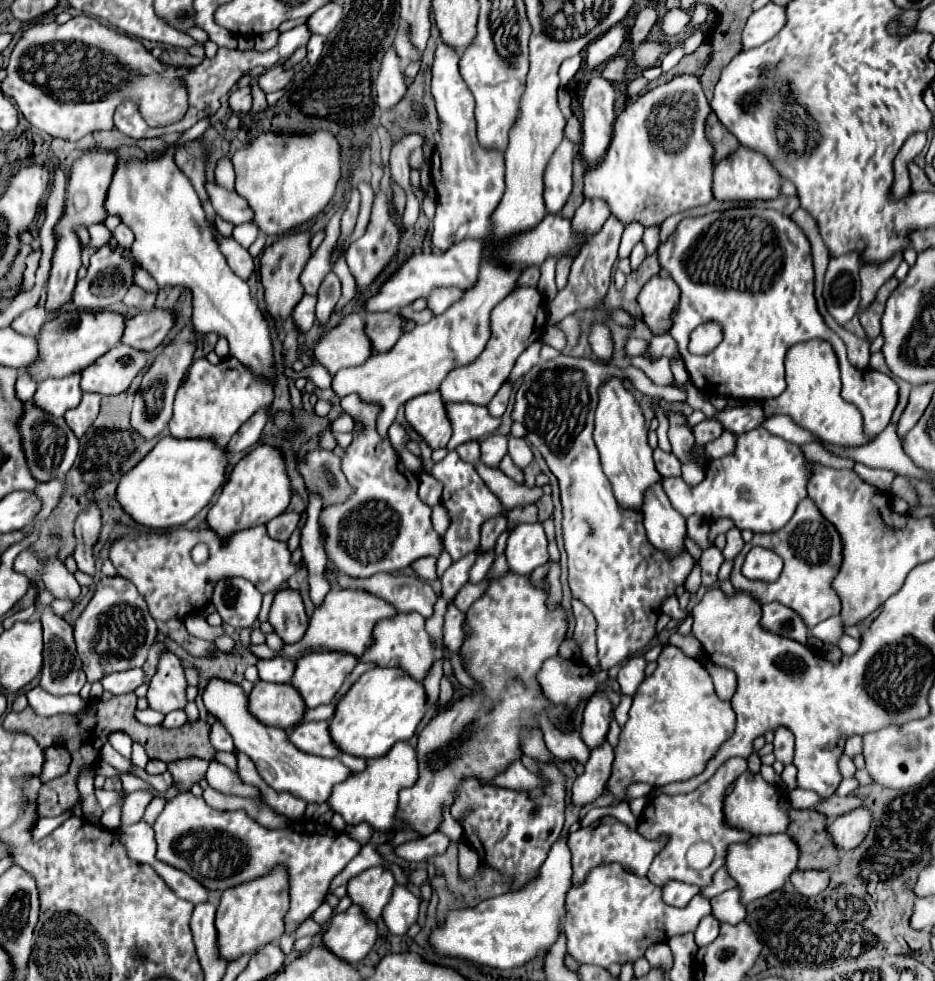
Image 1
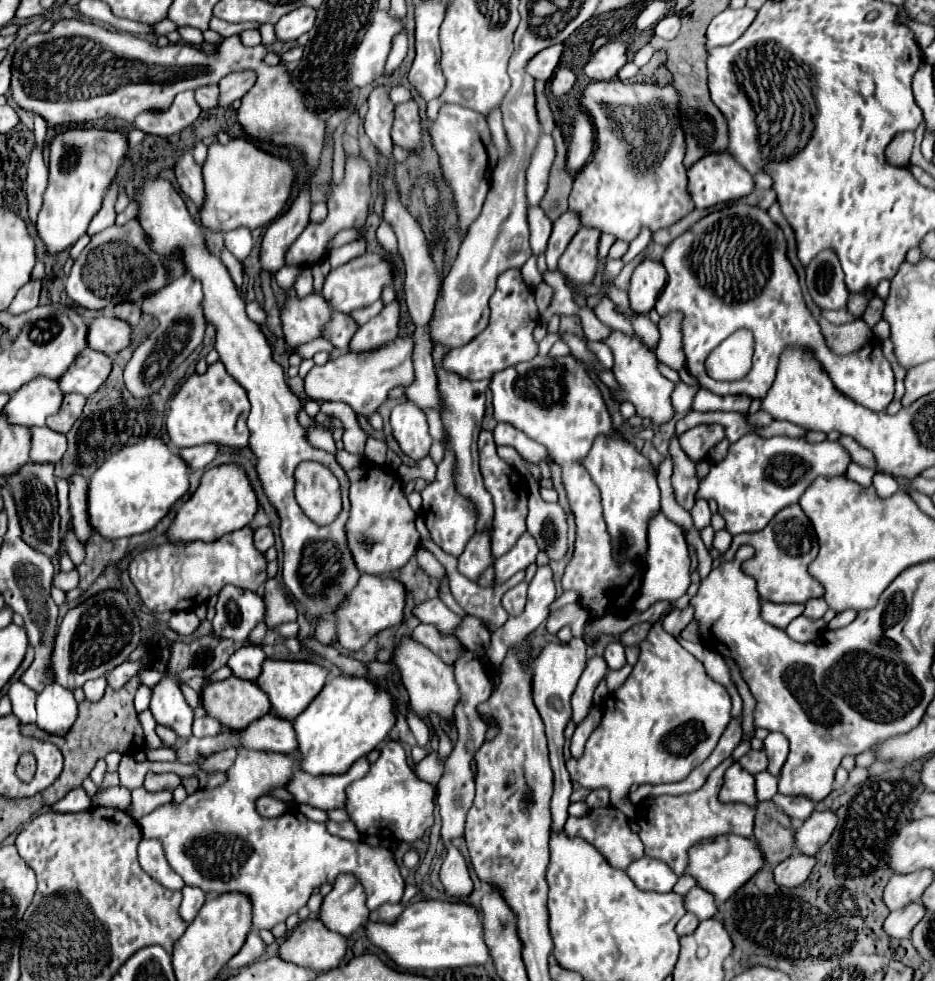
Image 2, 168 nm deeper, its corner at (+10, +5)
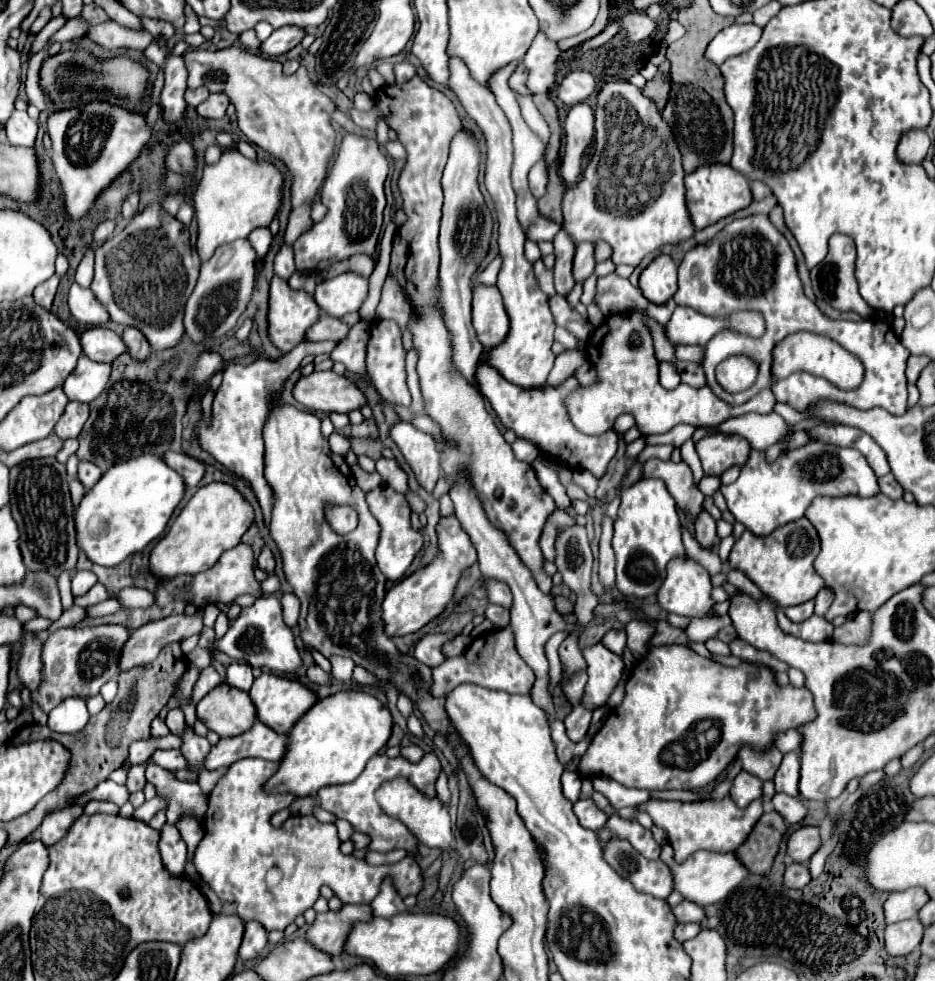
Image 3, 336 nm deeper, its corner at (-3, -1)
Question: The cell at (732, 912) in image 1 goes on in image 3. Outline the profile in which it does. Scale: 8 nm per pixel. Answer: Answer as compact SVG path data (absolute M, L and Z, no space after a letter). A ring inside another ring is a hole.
M688 900L680 902L678 906L674 906L672 912L674 912L676 920L682 922L682 924L686 924L686 922L700 922L704 918L704 910L698 908L694 902L688 902Z

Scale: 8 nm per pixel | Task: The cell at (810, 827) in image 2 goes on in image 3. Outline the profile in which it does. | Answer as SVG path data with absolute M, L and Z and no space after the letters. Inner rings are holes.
M802 826L790 834L788 844L786 844L786 854L794 862L806 864L810 856L820 848L820 844L822 844L820 830L816 826Z

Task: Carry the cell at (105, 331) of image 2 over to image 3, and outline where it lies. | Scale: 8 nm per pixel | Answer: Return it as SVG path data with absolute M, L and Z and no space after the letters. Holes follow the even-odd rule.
M94 326L84 330L80 334L80 346L84 356L94 362L112 362L122 352L126 352L122 338L106 326Z

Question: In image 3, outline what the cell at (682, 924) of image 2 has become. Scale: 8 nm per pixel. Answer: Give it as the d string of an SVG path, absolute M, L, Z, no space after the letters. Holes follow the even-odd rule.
M678 924L674 928L674 938L678 942L686 942L688 938L694 938L700 932L700 924Z

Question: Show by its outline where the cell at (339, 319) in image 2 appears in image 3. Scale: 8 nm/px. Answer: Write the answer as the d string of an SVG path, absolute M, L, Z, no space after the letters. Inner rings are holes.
M320 314L320 318L316 320L316 324L312 324L306 330L304 340L308 342L320 342L320 340L334 340L340 342L348 336L348 326L344 326L344 322L340 322L338 318L332 318L328 314Z

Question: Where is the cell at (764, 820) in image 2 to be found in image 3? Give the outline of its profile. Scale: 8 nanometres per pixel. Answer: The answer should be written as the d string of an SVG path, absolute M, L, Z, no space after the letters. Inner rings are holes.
M774 810L766 812L734 854L750 874L764 874L772 868L784 832L786 826L780 814L776 814Z

